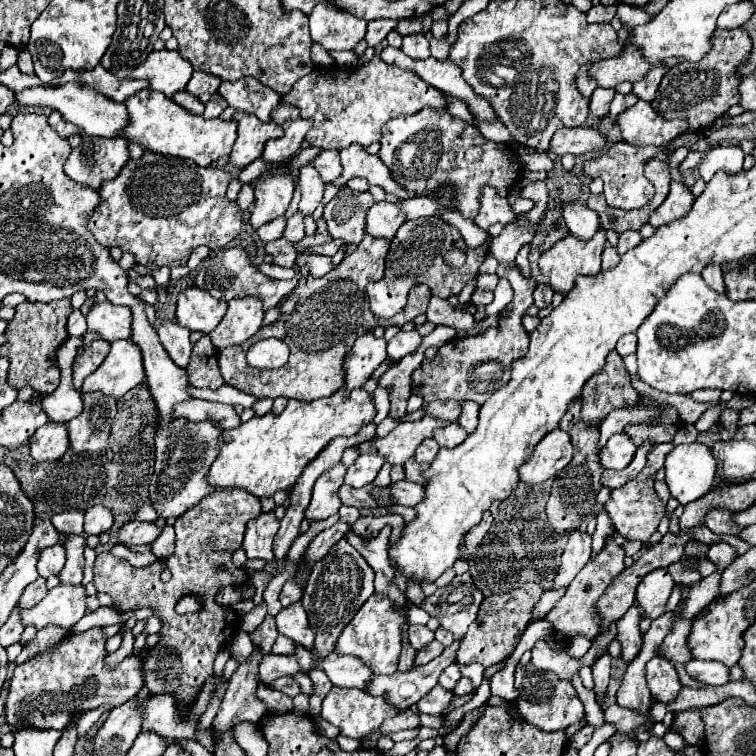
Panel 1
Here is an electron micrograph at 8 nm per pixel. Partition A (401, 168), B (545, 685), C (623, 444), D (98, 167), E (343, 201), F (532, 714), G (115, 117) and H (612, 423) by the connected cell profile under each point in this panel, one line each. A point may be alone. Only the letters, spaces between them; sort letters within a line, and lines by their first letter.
A
B F
C
D
E
G
H

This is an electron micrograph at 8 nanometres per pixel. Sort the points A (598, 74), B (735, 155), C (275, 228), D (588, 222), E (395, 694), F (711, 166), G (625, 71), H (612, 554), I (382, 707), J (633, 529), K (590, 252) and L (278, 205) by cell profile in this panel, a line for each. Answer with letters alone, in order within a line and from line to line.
A G
B F
C
D
E
H
I
J
K
L

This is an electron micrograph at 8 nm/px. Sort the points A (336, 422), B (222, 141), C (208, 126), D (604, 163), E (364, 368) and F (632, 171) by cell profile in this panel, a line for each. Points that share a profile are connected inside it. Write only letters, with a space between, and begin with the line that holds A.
A
B C
D F
E

